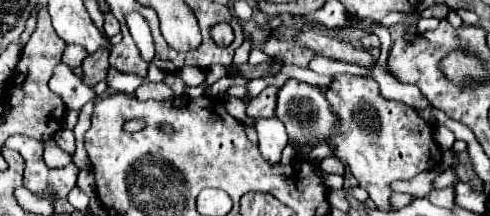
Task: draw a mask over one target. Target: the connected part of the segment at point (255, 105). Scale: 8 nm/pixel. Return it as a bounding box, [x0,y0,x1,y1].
[246,87,278,117]

